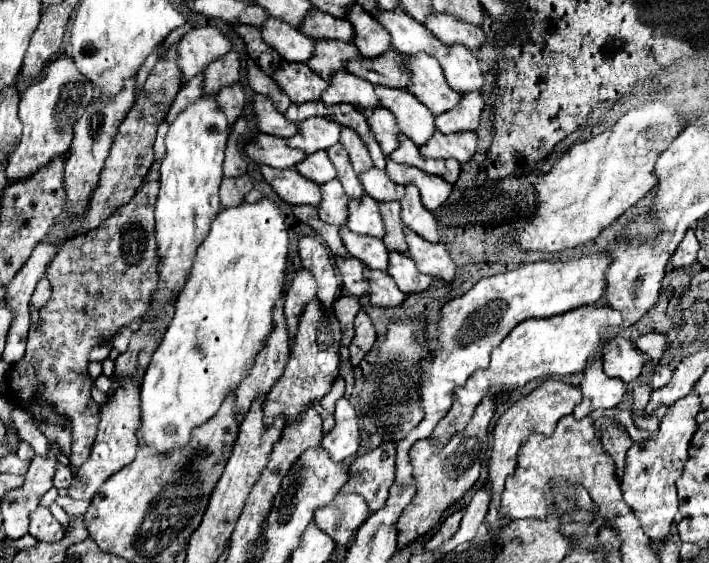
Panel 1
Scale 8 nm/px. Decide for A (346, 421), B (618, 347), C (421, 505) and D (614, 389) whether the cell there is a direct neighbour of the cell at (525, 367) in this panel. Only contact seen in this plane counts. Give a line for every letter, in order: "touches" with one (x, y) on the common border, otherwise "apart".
A: apart
B: touches (602, 347)
C: touches (466, 424)
D: touches (589, 362)

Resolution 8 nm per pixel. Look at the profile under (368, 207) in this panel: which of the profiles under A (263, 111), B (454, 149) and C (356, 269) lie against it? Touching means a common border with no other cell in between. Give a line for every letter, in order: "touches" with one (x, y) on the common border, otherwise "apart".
A: apart
B: apart
C: apart

